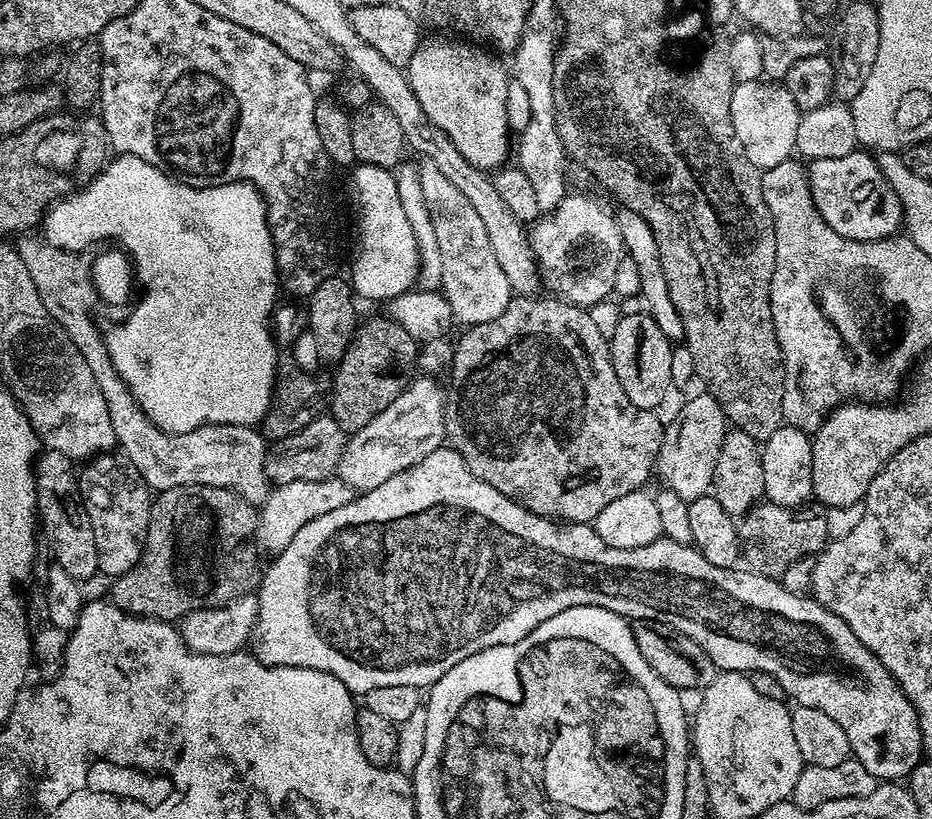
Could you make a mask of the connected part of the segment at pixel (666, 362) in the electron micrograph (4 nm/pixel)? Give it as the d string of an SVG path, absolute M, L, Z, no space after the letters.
M644 310L632 312L629 316L628 313L621 315L618 327L610 338L610 347L614 374L622 390L626 390L626 398L639 408L659 409L672 384L674 344L666 338L666 334L662 334L662 330L658 330L658 322L654 322L654 318Z

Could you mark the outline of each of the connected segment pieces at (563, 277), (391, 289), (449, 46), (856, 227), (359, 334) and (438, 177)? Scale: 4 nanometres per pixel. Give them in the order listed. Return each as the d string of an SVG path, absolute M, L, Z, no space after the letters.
M566 194L553 212L541 215L531 225L530 239L532 254L536 257L539 271L543 276L543 287L545 284L552 291L549 293L568 301L569 304L581 306L597 304L599 300L607 300L613 295L614 270L618 270L618 262L626 254L613 209L603 208L592 196Z
M359 163L352 171L350 202L357 218L350 283L359 297L386 302L411 291L419 279L420 255L414 230L399 201L396 177L389 169Z
M424 38L421 39L418 50L415 51L414 57L411 59L411 62L408 64L406 69L408 74L408 80L411 82L411 89L414 90L414 94L418 97L418 102L421 103L422 108L425 110L426 114L429 115L430 120L434 122L436 126L442 128L446 131L446 134L449 135L451 142L454 143L454 146L461 151L462 156L466 158L474 166L478 166L484 171L494 170L498 167L501 167L507 160L505 160L507 154L509 157L510 148L508 152L508 134L510 135L510 127L507 120L507 86L509 82L509 75L507 69L503 66L490 54L487 54L486 51L480 49L479 45L475 43L468 43L464 40L457 40L454 38L448 38L452 40L442 40L440 38Z
M857 150L846 154L843 158L822 158L811 161L807 165L808 189L814 198L814 206L818 206L818 214L830 226L830 230L838 230L842 238L851 240L881 240L887 236L897 235L904 223L904 208L900 204L898 194L886 182L882 174L877 157L867 156L864 150Z
M387 314L381 316L372 316L368 321L361 323L356 329L356 336L350 342L346 354L340 363L335 365L334 372L336 377L332 376L330 380L330 414L342 426L345 434L351 434L362 430L370 418L378 418L398 394L402 394L405 388L412 383L414 373L418 368L418 342L410 333L398 326L398 322Z
M424 160L419 165L422 195L426 198L426 210L430 210L430 222L434 222L434 235L438 238L438 250L442 250L442 278L439 291L448 299L452 315L461 325L471 326L498 318L502 310L514 299L514 293L498 257L490 247L486 225L482 217L470 206L466 198L438 171L434 162Z

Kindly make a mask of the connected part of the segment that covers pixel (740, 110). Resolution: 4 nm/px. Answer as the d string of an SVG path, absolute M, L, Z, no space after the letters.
M766 80L738 82L731 94L731 121L743 152L761 170L789 159L795 151L801 110L784 85Z

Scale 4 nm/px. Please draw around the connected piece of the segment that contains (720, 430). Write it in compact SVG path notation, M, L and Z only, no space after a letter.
M705 394L688 400L676 412L672 421L667 421L662 438L660 453L656 459L655 475L661 476L663 487L674 490L678 497L690 501L697 500L700 496L709 495L714 478L714 466L718 462L718 450L722 450L722 438L726 431L726 417L724 407L719 404L715 396Z

